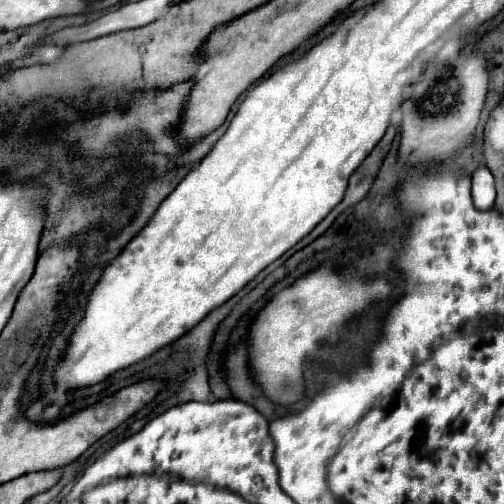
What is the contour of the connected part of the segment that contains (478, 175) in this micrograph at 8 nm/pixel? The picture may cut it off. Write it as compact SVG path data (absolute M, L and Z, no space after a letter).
M481 166L473 172L473 204L479 210L493 208L495 202L495 184L487 166Z

